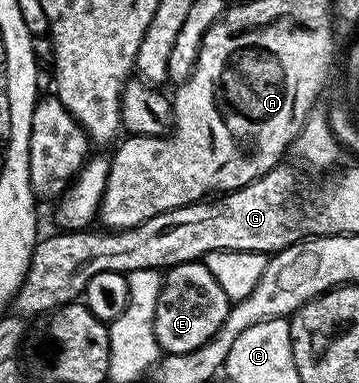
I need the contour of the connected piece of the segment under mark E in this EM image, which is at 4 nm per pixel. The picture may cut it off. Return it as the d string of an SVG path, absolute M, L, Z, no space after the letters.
M203 261L187 262L171 267L163 275L158 292L158 308L154 308L154 336L164 354L194 352L202 348L222 328L230 303L222 284L210 276Z

